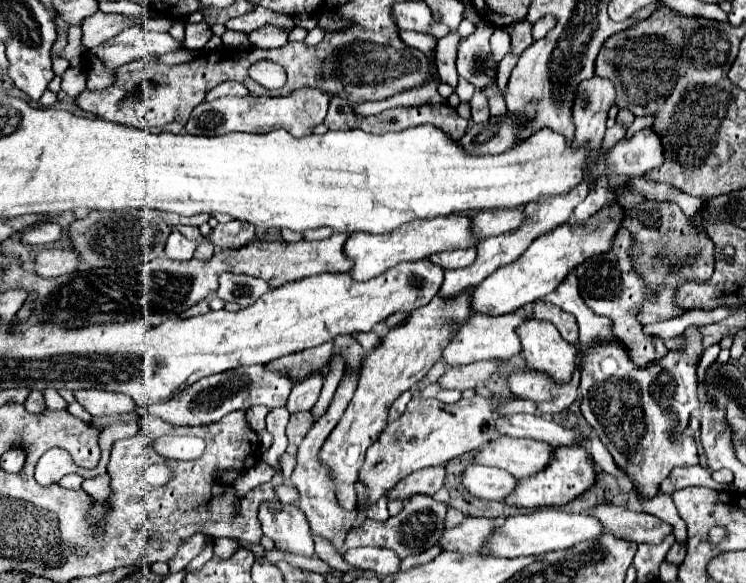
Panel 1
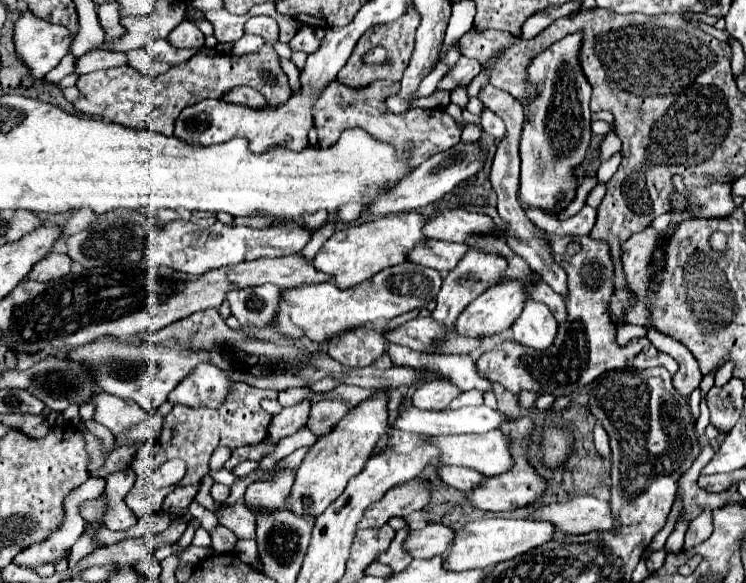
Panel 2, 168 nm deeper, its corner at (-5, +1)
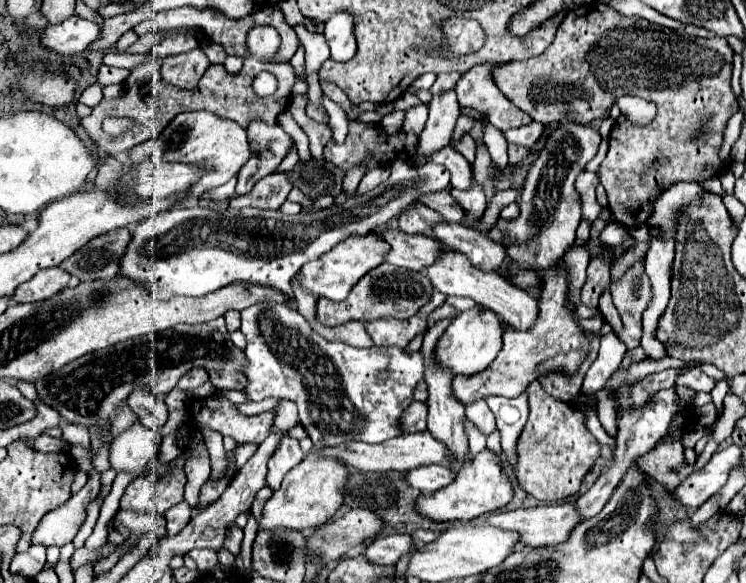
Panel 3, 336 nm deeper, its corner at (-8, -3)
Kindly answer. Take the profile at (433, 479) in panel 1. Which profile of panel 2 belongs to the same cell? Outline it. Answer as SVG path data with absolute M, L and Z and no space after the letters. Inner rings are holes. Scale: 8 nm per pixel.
M408 480L390 488L380 502L374 502L364 518L360 520L360 528L376 528L388 522L392 516L406 518L410 512L420 510L428 504L428 486L420 486L416 480Z

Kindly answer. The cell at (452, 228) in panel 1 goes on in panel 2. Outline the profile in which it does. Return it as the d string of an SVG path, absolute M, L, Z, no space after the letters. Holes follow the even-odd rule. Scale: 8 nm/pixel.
M400 212L400 214L390 214L390 216L370 220L370 222L354 224L354 226L352 224L342 226L332 234L332 238L328 238L328 242L316 254L314 266L322 272L332 274L338 288L356 286L372 278L378 270L406 262L408 250L414 250L414 246L428 240L422 232L428 220L430 220L428 216L422 216L418 212Z

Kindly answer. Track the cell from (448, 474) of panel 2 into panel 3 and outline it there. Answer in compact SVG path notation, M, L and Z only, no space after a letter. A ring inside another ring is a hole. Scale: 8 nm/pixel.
M435 464L419 466L405 474L407 486L417 488L423 494L431 494L431 492L447 486L453 480L455 480L455 472L451 472L447 466L435 466Z

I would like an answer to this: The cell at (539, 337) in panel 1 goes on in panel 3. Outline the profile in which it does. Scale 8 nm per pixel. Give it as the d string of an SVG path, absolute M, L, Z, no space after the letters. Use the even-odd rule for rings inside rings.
M443 248L439 258L437 258L437 262L427 268L427 278L431 280L435 290L439 290L439 292L443 292L447 296L469 296L477 304L481 304L481 306L493 310L495 314L499 314L515 330L529 328L535 322L537 314L539 314L539 308L537 308L539 302L533 300L525 290L513 286L511 282L507 282L497 272L483 272L483 270L479 270L477 266L473 266L469 262L469 258L463 252L457 252L457 250Z

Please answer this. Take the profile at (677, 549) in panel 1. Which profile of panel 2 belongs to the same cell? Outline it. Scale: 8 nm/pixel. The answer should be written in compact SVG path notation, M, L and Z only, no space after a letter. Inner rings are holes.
M704 510L698 518L694 518L686 530L686 540L684 548L690 550L692 546L704 542L712 534L712 520L710 520L710 510Z

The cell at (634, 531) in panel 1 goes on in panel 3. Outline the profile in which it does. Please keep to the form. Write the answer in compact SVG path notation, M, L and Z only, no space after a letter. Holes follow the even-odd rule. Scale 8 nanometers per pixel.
M565 502L565 504L549 504L549 506L535 506L535 508L517 508L517 510L501 510L495 512L487 524L501 528L501 530L511 530L517 532L521 538L521 544L527 546L553 546L557 542L565 542L567 534L577 526L579 516L573 508L573 502Z

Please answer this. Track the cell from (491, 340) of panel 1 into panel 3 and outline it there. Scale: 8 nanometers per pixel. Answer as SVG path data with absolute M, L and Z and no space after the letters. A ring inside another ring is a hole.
M411 316L407 320L395 318L379 318L365 322L367 334L371 336L375 346L399 346L405 348L415 334L423 332L427 322L421 316Z

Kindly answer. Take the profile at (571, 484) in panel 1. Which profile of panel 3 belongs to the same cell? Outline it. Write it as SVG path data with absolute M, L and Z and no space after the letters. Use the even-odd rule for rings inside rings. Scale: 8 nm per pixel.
M483 450L457 470L455 482L443 486L443 490L437 490L433 494L419 496L415 502L415 510L417 510L417 514L421 514L423 518L429 518L433 522L473 520L485 512L503 508L511 498L513 498L513 488L511 488L507 474L503 472L501 458L495 456L491 450Z

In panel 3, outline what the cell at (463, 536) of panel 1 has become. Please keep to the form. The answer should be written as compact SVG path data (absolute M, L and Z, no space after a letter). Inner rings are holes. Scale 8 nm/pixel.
M377 536L367 548L363 550L363 556L371 564L379 566L395 566L401 556L409 554L415 546L415 540L411 536Z

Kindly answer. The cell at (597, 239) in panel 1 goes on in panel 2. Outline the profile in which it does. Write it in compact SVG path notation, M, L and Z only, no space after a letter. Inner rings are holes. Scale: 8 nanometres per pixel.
M500 280L496 286L488 288L484 294L480 294L476 300L472 300L466 306L466 310L462 310L462 314L456 320L456 328L462 336L474 336L474 338L500 334L500 332L508 330L512 326L512 322L520 316L520 310L524 308L524 298L528 298L528 290L524 290L524 286L520 286L520 282ZM470 324L482 324L482 328L486 328L486 330L476 330L476 326L470 326Z

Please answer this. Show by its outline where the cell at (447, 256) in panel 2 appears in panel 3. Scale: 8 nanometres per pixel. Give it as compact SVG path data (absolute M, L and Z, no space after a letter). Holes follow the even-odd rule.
M397 228L375 230L379 238L391 244L391 250L385 254L385 262L409 270L425 270L437 260L441 244L425 234L405 234Z

